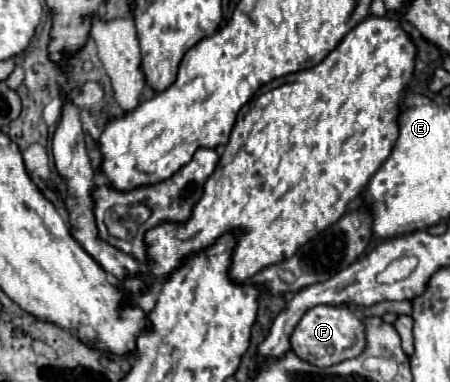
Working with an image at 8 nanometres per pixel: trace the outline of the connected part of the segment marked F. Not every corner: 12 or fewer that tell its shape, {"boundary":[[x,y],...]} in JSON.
{"boundary":[[314,306],[290,350],[314,366],[362,354],[364,324],[348,306]]}

